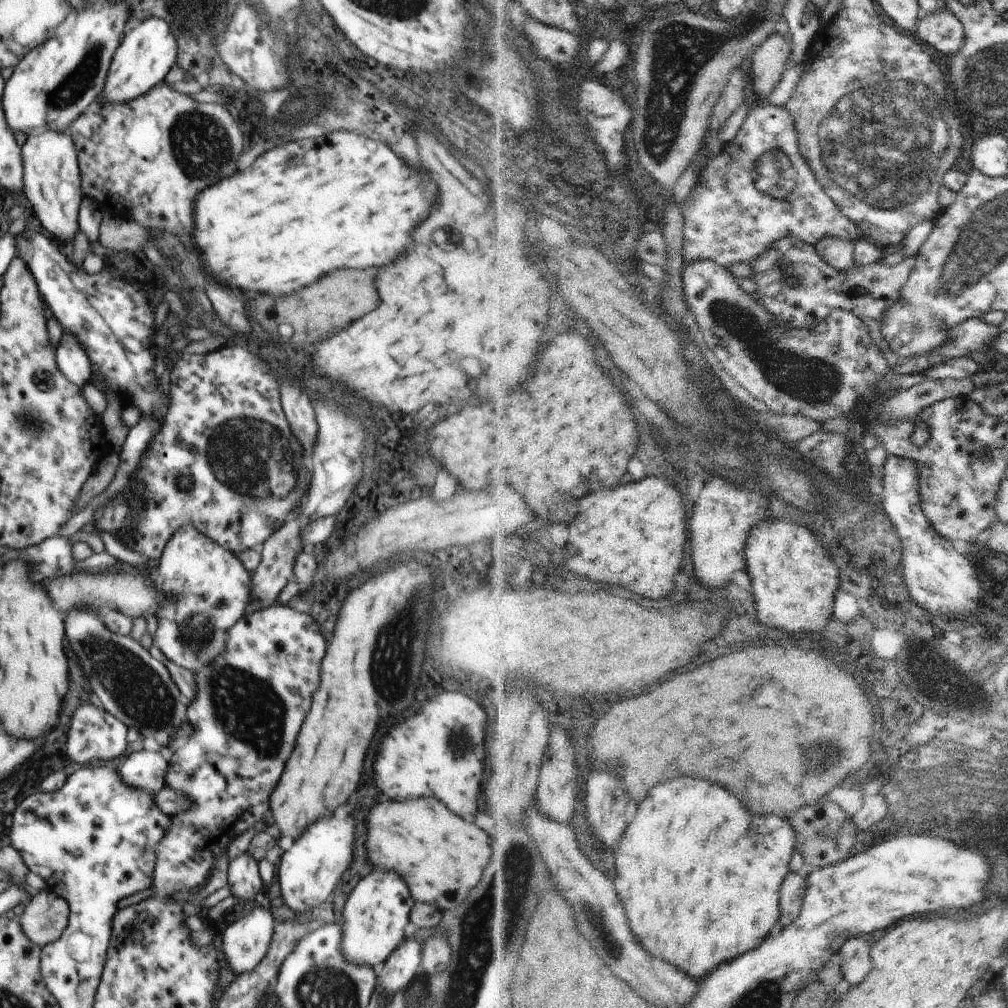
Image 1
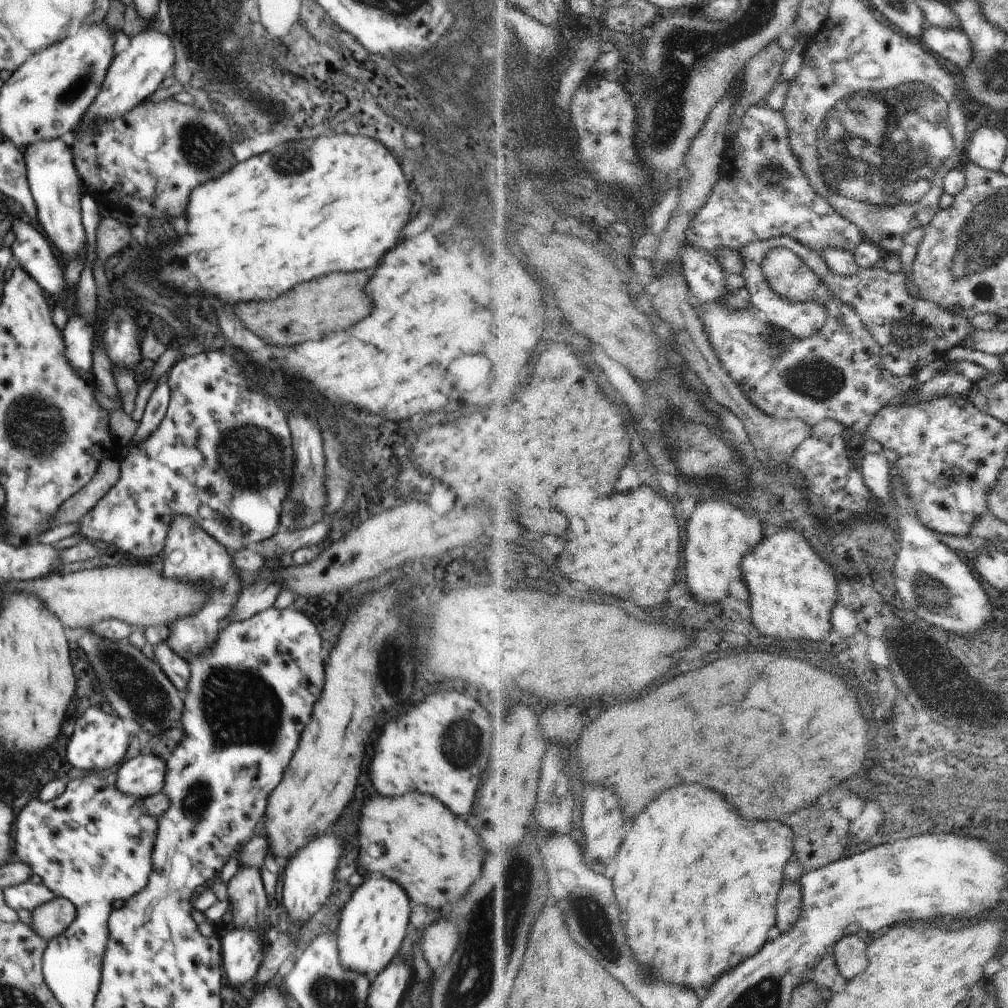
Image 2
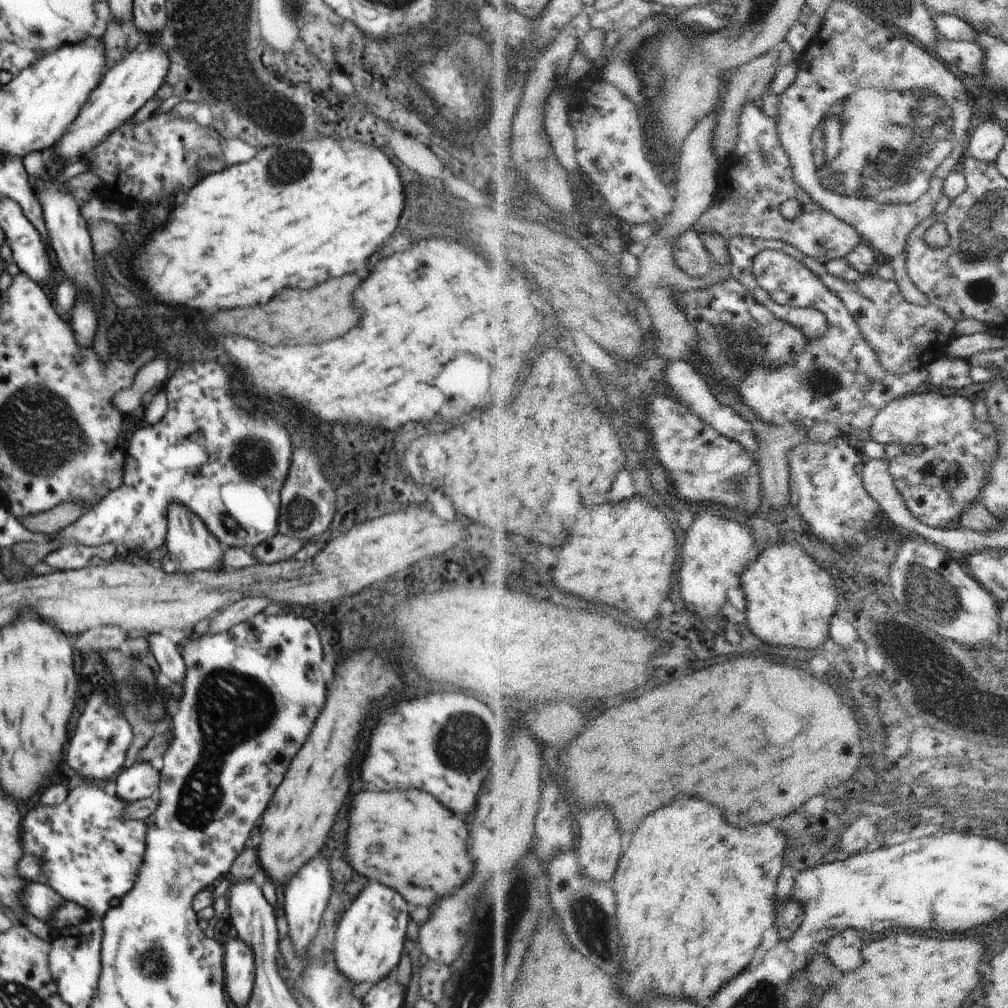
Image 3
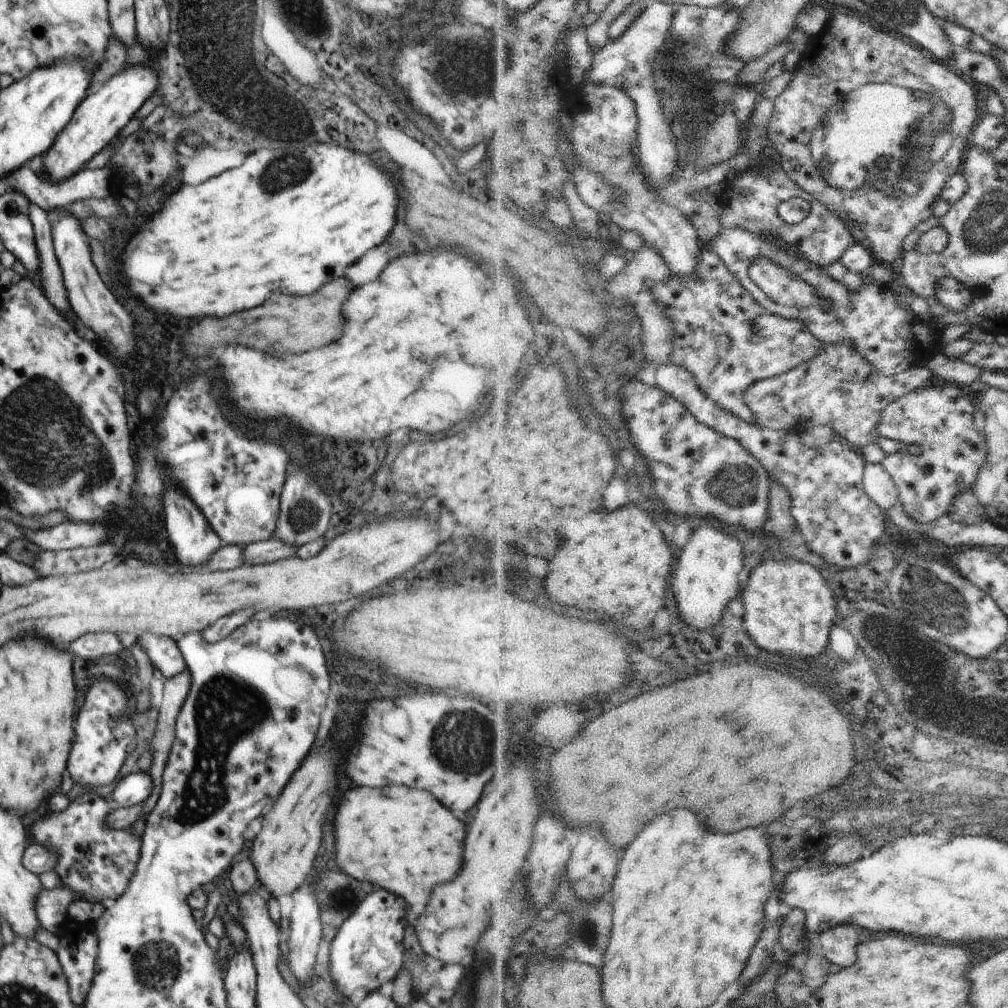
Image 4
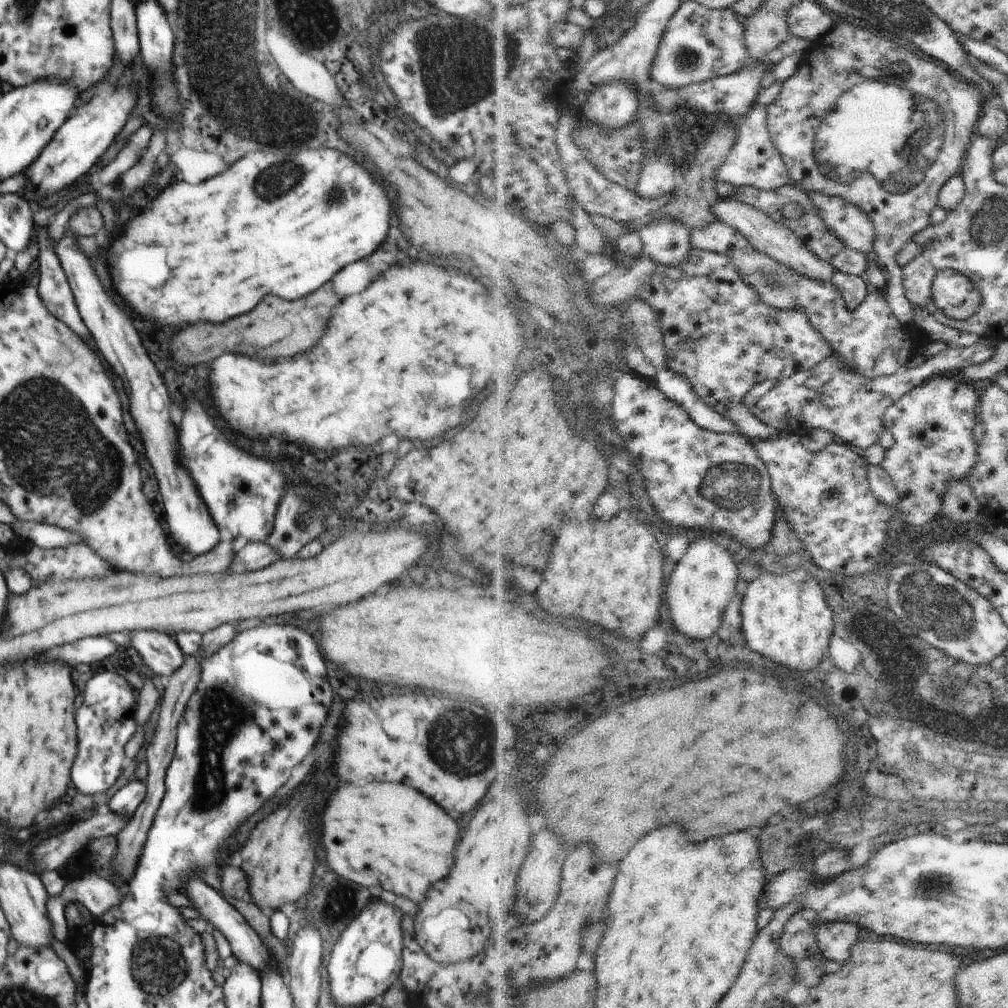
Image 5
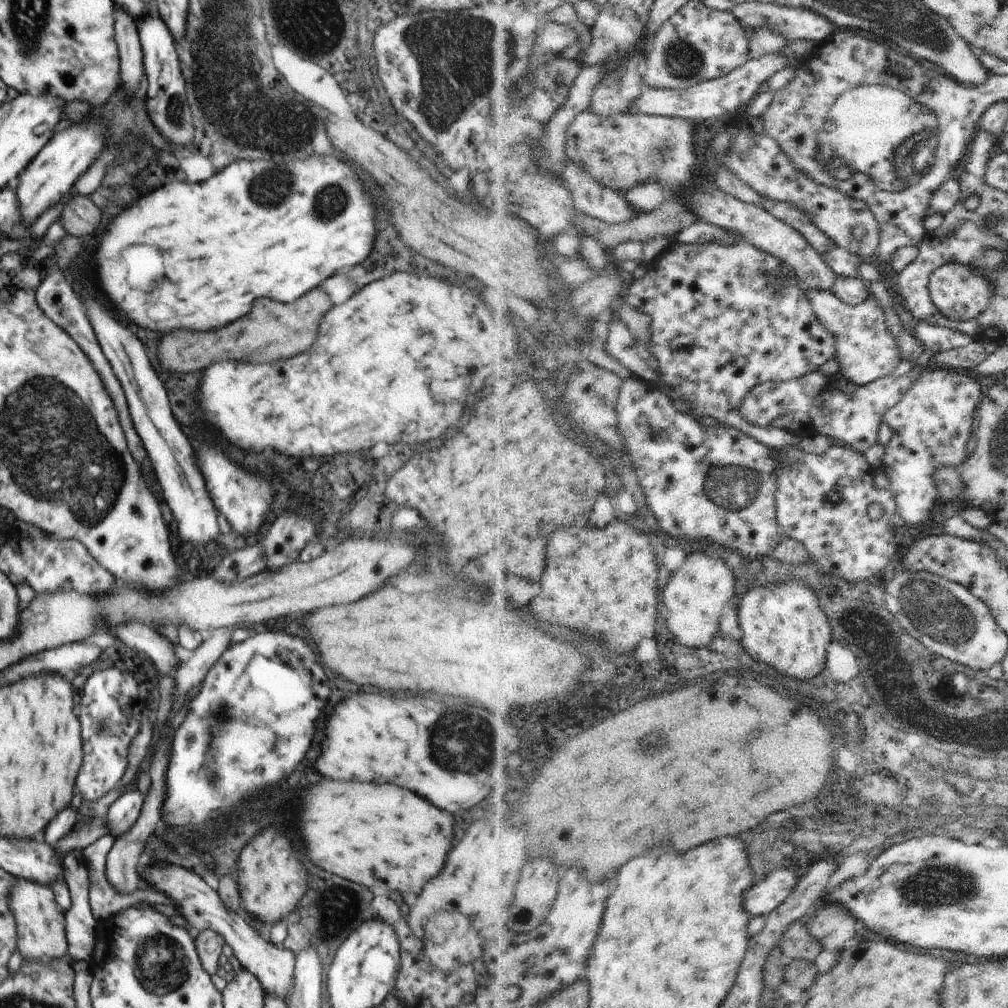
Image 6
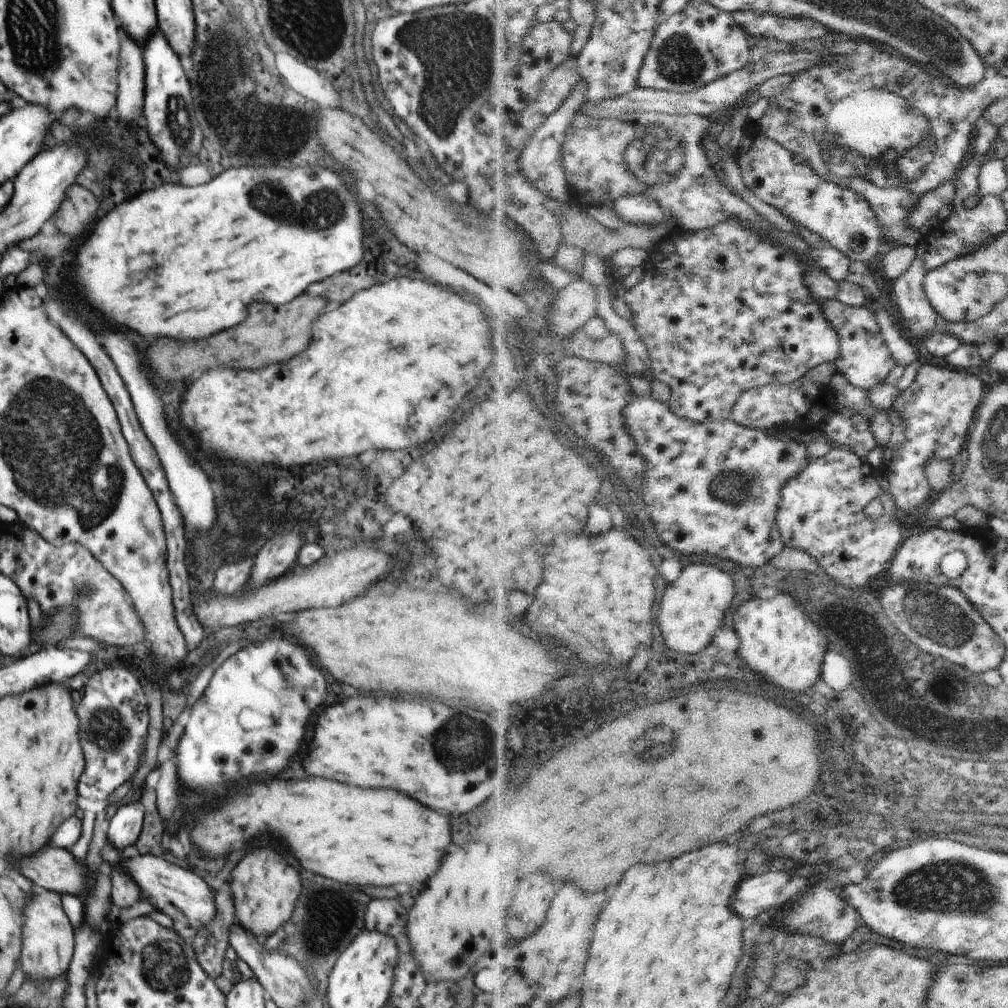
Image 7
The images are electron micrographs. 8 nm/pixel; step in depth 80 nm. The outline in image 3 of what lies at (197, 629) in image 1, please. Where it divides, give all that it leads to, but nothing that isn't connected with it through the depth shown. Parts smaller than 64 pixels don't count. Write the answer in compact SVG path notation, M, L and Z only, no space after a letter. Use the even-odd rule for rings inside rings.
M173 502L167 508L167 549L176 562L176 572L191 573L198 569L222 569L223 544L206 528L202 519L183 504Z

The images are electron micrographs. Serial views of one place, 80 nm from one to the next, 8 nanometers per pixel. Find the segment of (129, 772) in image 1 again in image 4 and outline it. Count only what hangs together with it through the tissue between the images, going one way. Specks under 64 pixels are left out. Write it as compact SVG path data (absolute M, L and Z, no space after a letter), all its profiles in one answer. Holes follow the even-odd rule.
M147 772L129 774L114 789L112 804L116 807L140 805L150 796L152 789L153 782Z

